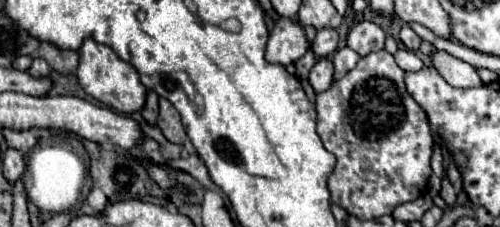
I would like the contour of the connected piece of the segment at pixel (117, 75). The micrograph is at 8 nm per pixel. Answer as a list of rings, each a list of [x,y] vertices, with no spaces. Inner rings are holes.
[[[86,39],[84,45],[80,47],[80,63],[76,69],[76,77],[82,85],[82,89],[98,99],[100,103],[120,111],[120,113],[134,113],[134,111],[142,111],[144,103],[146,103],[146,87],[140,81],[138,71],[122,61],[110,47],[96,43],[94,39]]]

